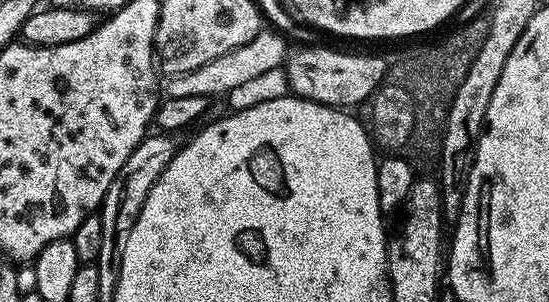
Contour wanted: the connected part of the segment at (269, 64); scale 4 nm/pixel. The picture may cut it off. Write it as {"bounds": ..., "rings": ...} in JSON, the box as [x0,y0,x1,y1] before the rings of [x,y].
{"bounds":[165,31,285,98],"rings":[[[267,31],[249,38],[245,46],[237,46],[237,50],[229,50],[229,54],[221,54],[221,58],[213,58],[213,62],[205,62],[205,66],[197,70],[172,75],[168,79],[171,81],[168,84],[166,81],[165,84],[166,95],[177,98],[193,98],[194,96],[214,98],[214,96],[223,96],[226,92],[235,92],[238,88],[243,88],[246,84],[251,84],[254,80],[269,75],[278,64],[280,67],[284,63],[283,38],[285,36],[282,31]]]}

